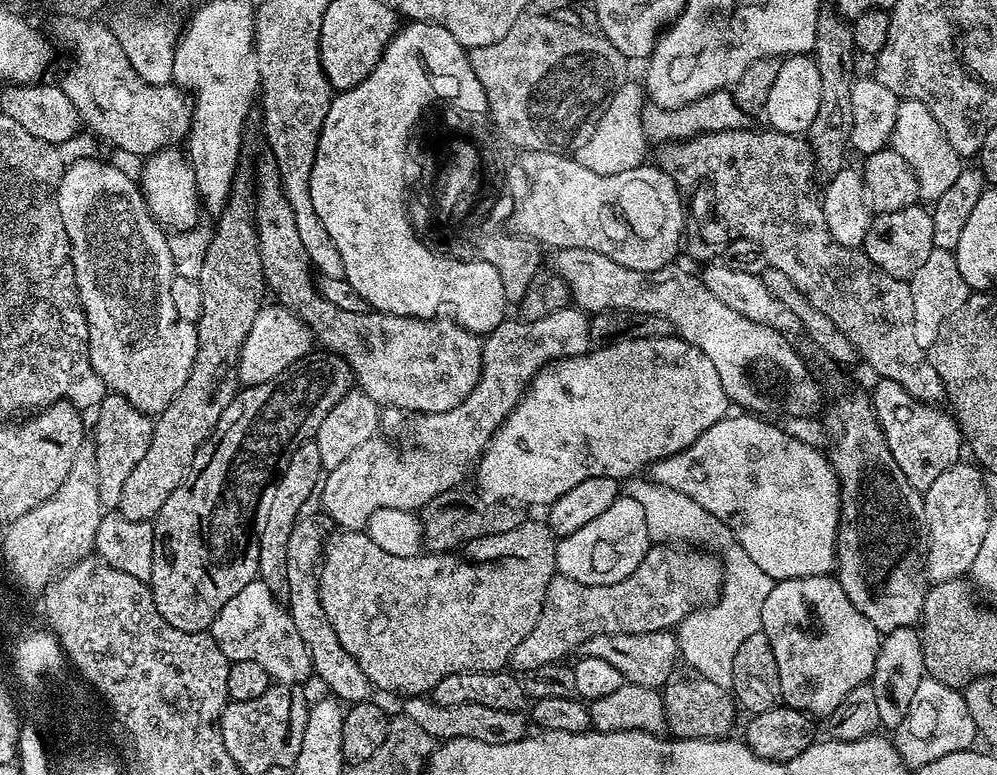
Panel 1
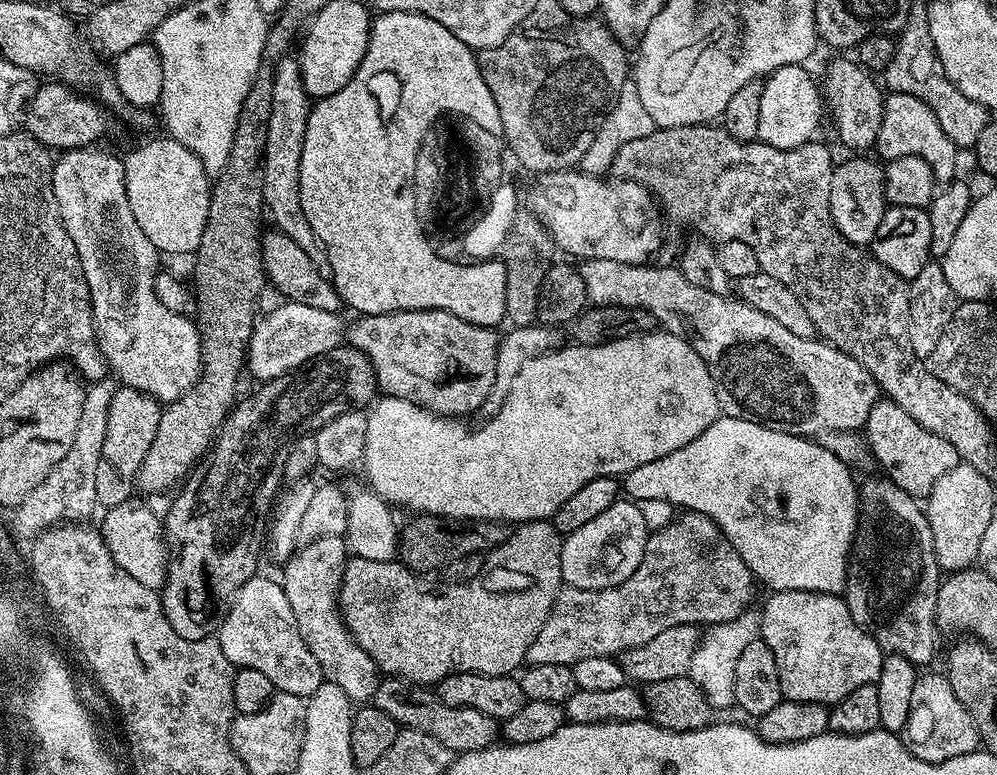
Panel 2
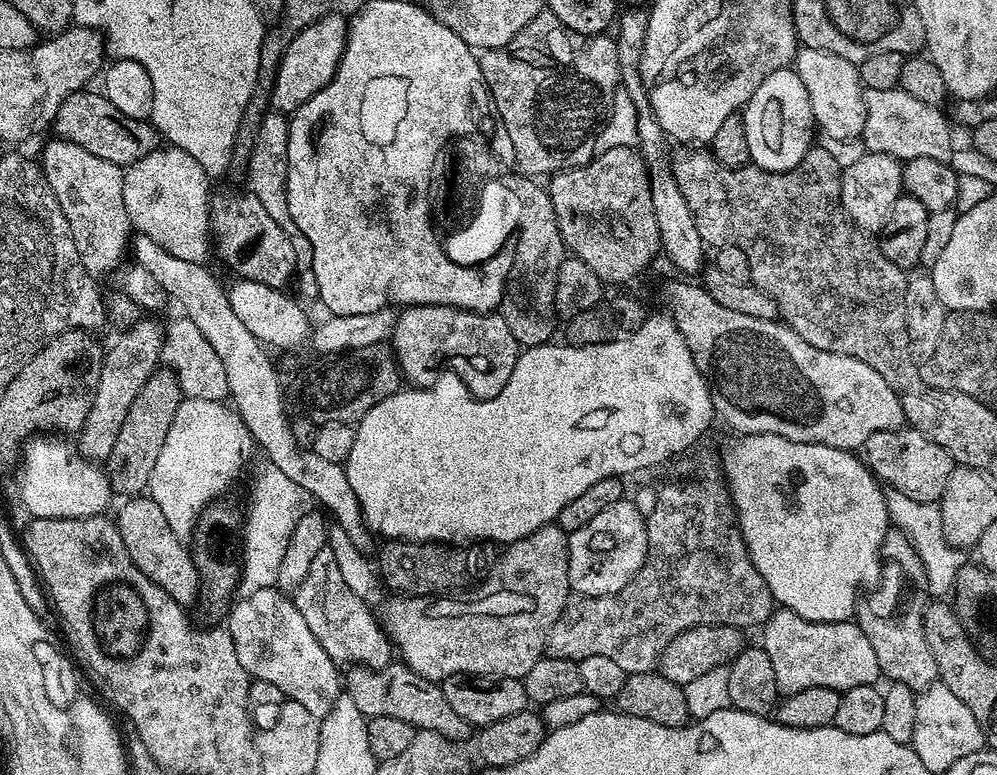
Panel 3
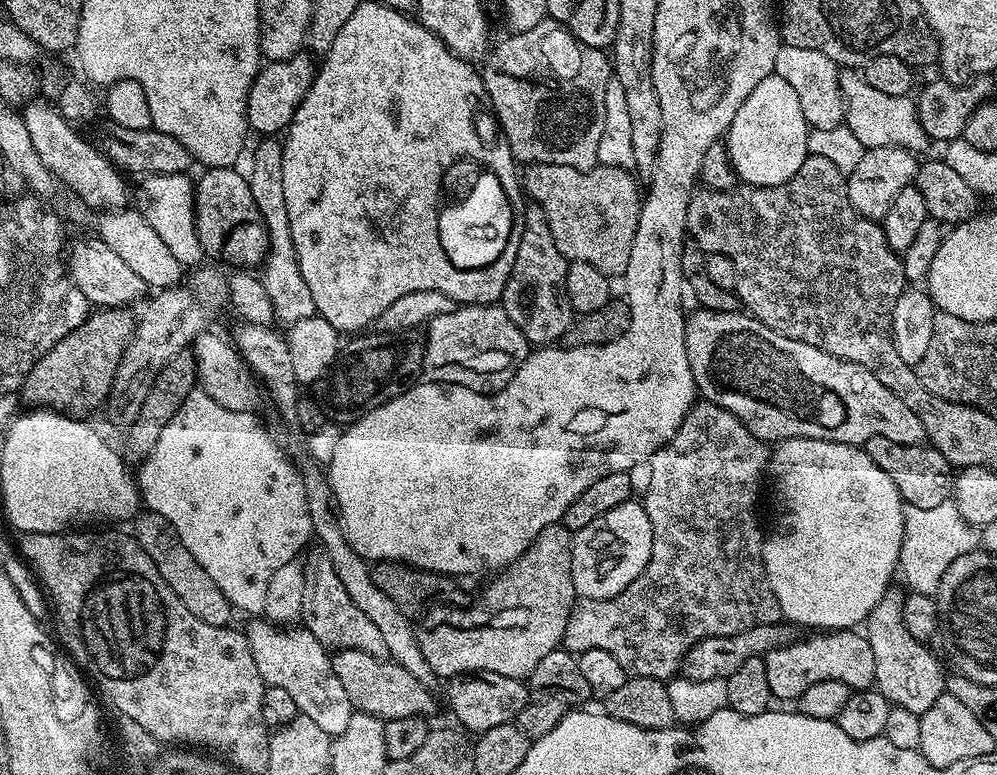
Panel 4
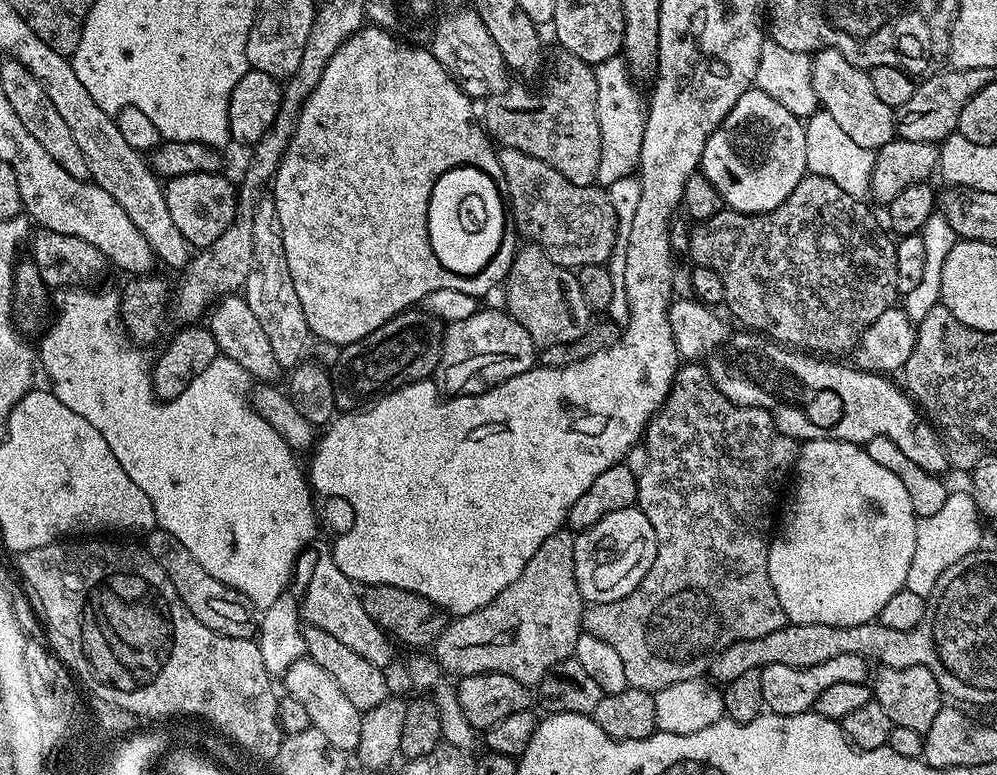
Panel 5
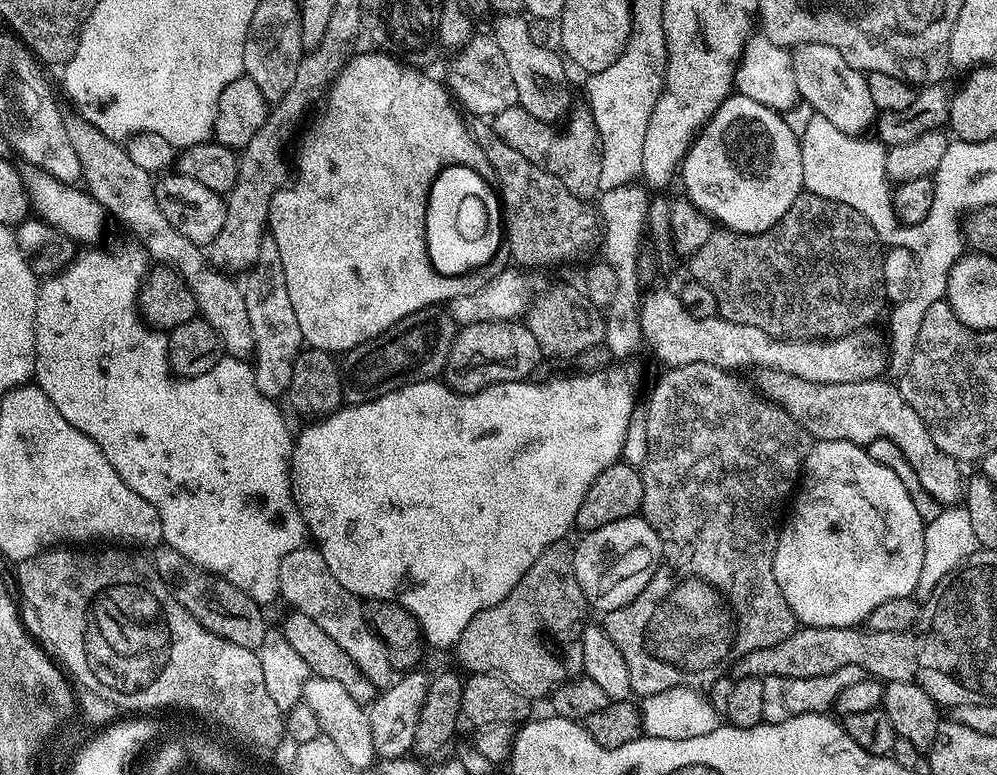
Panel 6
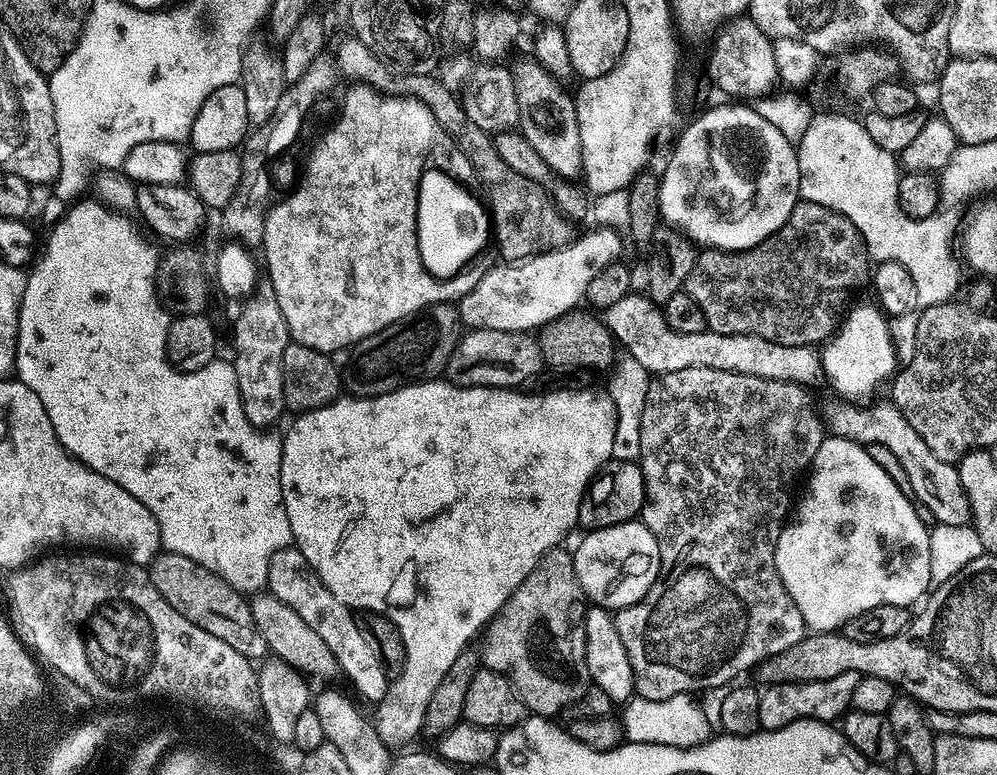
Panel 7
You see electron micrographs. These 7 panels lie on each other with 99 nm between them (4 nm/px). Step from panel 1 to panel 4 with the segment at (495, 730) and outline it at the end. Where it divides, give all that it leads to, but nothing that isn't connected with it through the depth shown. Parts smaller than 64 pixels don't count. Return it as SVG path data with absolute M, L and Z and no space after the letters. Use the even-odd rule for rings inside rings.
M349 648L333 651L331 657L334 674L338 674L338 682L342 682L342 690L346 690L346 698L350 698L355 711L365 712L385 721L415 716L428 718L436 708L436 700L432 697L433 689L423 685L413 674L391 659L377 658L362 650Z

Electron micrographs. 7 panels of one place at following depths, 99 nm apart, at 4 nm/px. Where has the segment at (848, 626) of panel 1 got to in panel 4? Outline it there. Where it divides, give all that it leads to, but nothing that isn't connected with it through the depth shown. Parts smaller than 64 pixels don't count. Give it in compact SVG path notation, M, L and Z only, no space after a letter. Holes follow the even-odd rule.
M824 630L819 634L808 634L805 640L793 639L791 644L783 644L764 657L766 679L770 682L770 690L777 701L788 700L795 702L806 690L806 686L814 686L814 682L846 682L846 686L853 690L868 690L876 683L874 674L874 650L870 650L867 635L856 630Z

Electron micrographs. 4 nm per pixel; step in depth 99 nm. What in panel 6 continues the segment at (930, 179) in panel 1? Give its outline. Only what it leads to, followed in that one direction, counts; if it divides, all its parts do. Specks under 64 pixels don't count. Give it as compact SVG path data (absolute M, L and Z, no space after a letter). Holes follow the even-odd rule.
M802 44L792 52L794 76L798 82L800 100L812 107L811 111L817 116L826 118L826 122L834 122L838 130L858 136L873 127L878 115L874 106L874 98L870 98L868 78L865 73L858 71L834 50L834 46L825 44Z

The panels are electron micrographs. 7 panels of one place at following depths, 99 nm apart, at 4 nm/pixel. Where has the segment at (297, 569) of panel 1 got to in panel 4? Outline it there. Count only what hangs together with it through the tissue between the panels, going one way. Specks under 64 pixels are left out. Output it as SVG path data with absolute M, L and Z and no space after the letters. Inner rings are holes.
M322 562L317 566L316 573L311 573L310 583L304 594L302 624L310 634L314 634L314 638L318 638L318 642L324 645L325 649L349 648L362 650L377 658L388 656L386 643L382 640L377 627L354 604L353 599L342 586L341 579L335 574L334 566L329 562Z

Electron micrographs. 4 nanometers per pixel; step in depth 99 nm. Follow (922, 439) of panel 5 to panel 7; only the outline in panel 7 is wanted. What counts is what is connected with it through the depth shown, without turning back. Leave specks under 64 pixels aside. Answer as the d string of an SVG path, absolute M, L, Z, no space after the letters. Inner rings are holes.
M831 398L822 408L822 420L827 431L834 436L841 436L847 440L853 440L855 444L881 444L887 446L902 462L910 482L914 486L915 499L926 502L930 514L934 514L937 524L948 526L960 526L971 521L972 511L970 502L966 498L966 490L962 486L960 469L953 461L940 460L922 442L922 434L906 422L902 410L898 410L891 402L885 404L868 404L864 402L853 402L848 398Z

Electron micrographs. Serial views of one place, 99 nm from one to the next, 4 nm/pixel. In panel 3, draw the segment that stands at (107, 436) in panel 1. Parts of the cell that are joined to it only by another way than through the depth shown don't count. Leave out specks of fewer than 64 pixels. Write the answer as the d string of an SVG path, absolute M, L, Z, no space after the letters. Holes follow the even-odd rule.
M171 370L153 372L146 386L142 386L142 390L134 398L126 414L126 422L122 422L118 442L114 442L114 450L110 450L106 461L108 481L112 483L113 493L117 497L139 496L147 489L150 470L154 470L154 462L158 462L158 454L166 442L166 434L174 422L174 414L181 399L180 384L176 380L176 373Z

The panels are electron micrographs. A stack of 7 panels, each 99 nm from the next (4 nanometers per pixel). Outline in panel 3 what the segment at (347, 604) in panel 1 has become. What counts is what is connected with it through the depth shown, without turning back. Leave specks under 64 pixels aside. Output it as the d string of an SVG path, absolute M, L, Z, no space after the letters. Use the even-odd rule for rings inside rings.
M556 523L544 524L534 534L526 538L516 540L507 545L497 555L496 563L487 569L488 571L488 593L481 600L444 600L448 598L429 598L427 596L410 596L407 594L389 595L389 600L384 604L384 616L382 615L382 627L385 636L388 637L393 649L398 653L399 659L407 664L414 674L433 682L442 682L451 676L505 676L515 680L523 680L526 674L530 674L530 669L534 667L534 662L538 662L540 657L545 655L548 635L558 622L562 610L568 605L570 599L570 589L568 586L568 538L566 533L559 528Z

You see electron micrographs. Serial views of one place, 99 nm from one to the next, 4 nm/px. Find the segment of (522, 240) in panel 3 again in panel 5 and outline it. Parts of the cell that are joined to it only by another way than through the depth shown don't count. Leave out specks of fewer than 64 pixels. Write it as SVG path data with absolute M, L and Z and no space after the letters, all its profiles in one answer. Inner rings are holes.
M524 242L517 247L516 257L502 285L503 292L503 307L516 319L518 326L530 334L537 349L568 342L568 338L583 334L590 323L590 309L586 298L582 298L582 286L578 286L576 272L554 262L538 244ZM568 304L570 318L566 316Z

